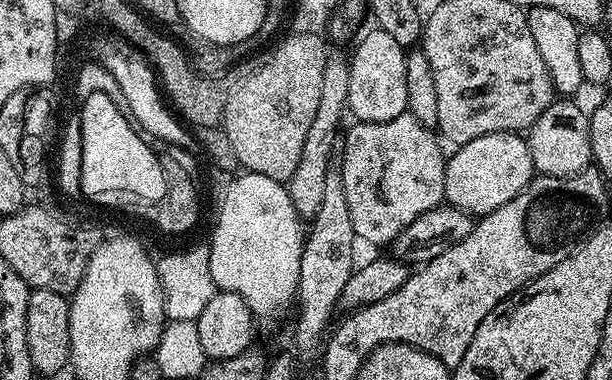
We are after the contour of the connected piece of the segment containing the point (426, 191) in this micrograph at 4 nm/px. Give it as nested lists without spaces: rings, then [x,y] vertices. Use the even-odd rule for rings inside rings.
[[[409,112],[392,120],[355,121],[353,125],[347,134],[345,131],[344,145],[340,150],[344,196],[348,200],[348,212],[352,212],[352,228],[361,241],[363,238],[374,246],[385,247],[393,242],[396,236],[400,236],[400,232],[404,232],[404,228],[408,228],[408,224],[412,224],[412,220],[416,220],[424,211],[443,205],[446,197],[447,155],[442,154],[443,143],[439,135],[431,127],[416,120],[416,116]]]

